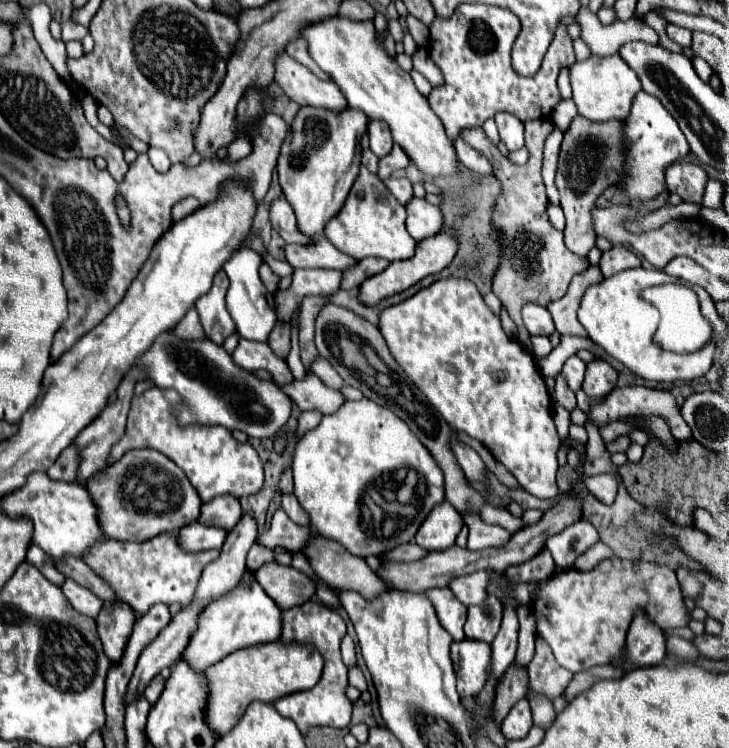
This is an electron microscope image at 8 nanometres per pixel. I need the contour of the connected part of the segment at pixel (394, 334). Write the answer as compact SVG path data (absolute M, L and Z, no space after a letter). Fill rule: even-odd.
M453 277L435 281L407 301L383 309L379 329L391 349L391 355L399 361L399 365L403 365L405 373L415 381L415 385L419 385L421 393L425 393L431 405L435 405L435 409L447 423L453 425L455 431L465 431L479 439L493 453L493 457L517 477L527 493L539 499L559 495L555 471L561 439L553 425L551 399L545 381L535 367L533 355L515 339L505 335L499 317L489 311L471 281L459 281Z

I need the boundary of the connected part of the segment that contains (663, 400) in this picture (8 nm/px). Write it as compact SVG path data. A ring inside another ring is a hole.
M617 387L603 401L597 401L597 403L591 405L591 409L587 413L587 421L591 421L597 427L603 427L607 423L619 421L621 417L627 417L627 415L621 415L621 411L633 411L635 415L663 415L663 417L667 417L671 433L673 433L673 437L677 441L691 439L691 429L687 427L687 423L683 421L681 413L677 411L673 395L667 393L667 391L657 391L657 389L647 389L647 387L623 387L623 389Z

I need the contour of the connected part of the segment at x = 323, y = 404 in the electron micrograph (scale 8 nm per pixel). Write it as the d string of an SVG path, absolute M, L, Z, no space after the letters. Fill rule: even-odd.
M313 373L305 375L303 381L293 381L285 385L283 391L299 405L301 411L319 409L325 415L335 413L335 409L339 409L345 401L337 389L325 387Z

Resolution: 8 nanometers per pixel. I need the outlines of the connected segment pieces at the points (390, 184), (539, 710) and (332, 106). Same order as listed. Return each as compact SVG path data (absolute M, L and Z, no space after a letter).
M389 177L387 181L383 181L387 185L387 189L403 203L407 205L407 201L413 199L413 187L411 187L411 181L409 179L395 179L395 177Z
M529 690L526 698L529 699L529 703L531 703L535 725L541 727L541 729L549 729L549 727L553 725L553 721L555 721L555 715L557 715L553 703L547 701L545 697L539 697L539 695Z
M287 53L275 59L275 83L279 83L281 89L301 107L311 105L333 113L341 113L349 107L339 85L333 81L321 81Z

